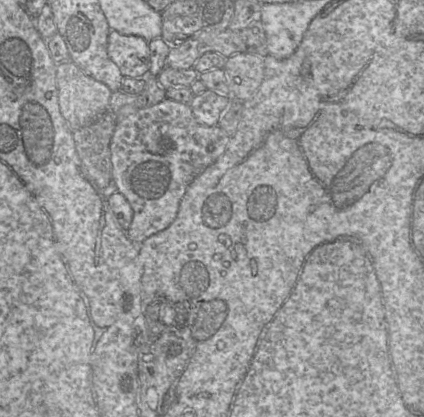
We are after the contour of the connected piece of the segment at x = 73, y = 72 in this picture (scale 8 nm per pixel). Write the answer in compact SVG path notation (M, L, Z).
M70 60L57 65L56 84L58 89L60 112L73 130L90 124L109 107L113 91L104 83L86 75Z

